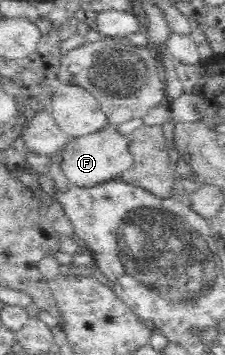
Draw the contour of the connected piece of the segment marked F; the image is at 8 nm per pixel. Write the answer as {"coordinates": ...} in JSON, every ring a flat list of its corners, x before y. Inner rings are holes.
{"coordinates":[[112,124,101,131,70,139,62,149,60,157,63,175,67,177,70,185,80,189,97,187,101,183,121,178,123,171,127,171,133,165,127,136,122,135]]}

